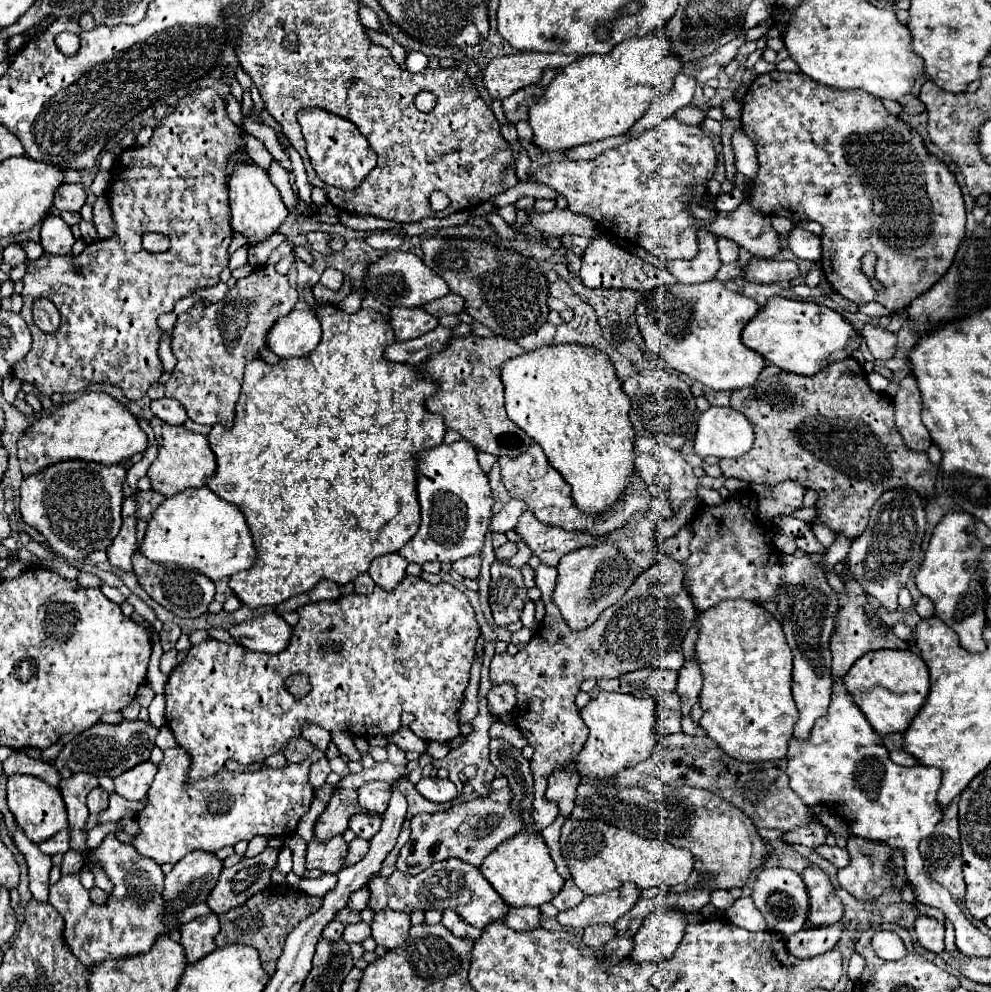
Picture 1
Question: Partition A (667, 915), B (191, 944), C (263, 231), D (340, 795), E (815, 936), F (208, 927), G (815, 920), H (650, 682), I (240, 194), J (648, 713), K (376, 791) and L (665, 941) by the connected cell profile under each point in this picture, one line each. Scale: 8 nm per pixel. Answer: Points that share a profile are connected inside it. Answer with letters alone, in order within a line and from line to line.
A L
B F
C I
D
E
G
H
J
K

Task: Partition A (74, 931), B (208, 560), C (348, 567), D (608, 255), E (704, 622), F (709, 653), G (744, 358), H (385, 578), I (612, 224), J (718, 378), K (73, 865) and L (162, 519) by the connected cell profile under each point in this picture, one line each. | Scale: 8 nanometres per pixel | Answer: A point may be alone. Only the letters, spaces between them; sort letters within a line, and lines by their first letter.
A
B L
C
D
E F
G J
H
I
K

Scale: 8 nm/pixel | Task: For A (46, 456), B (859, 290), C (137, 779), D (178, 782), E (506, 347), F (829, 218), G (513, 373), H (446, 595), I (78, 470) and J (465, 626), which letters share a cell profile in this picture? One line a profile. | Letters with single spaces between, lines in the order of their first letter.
A
B F
C
D
E
G
H J
I

